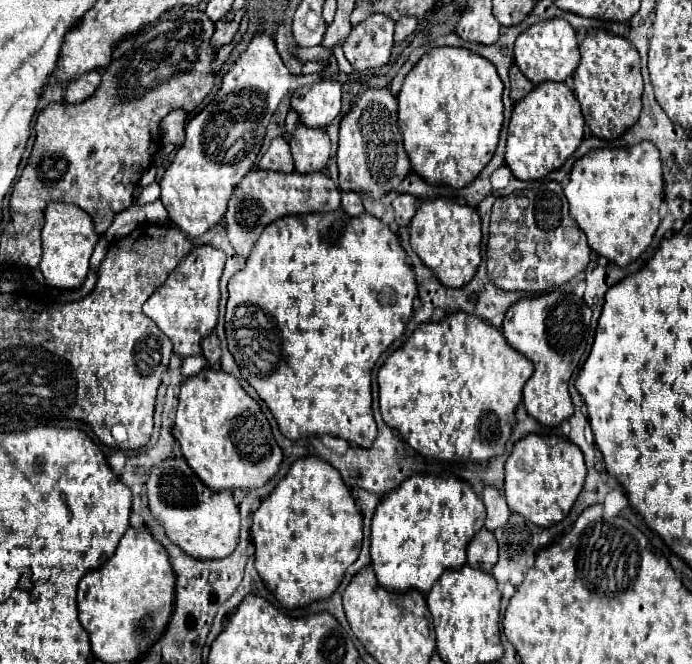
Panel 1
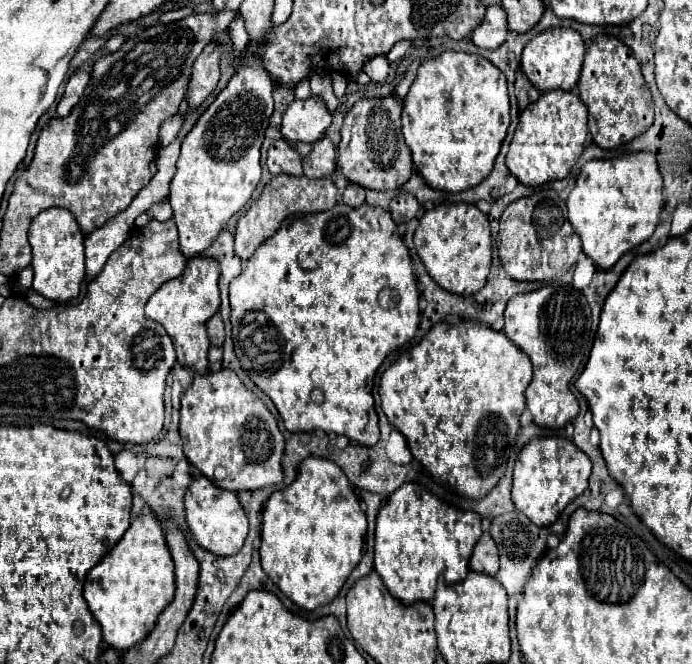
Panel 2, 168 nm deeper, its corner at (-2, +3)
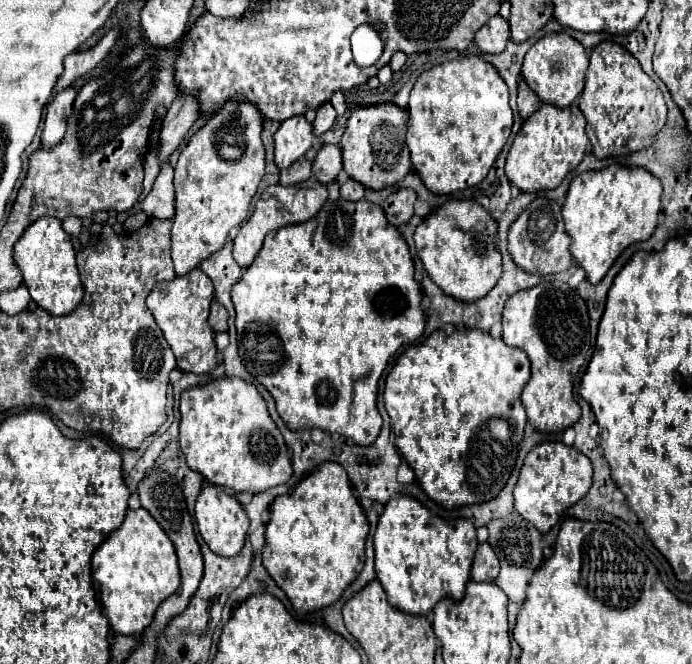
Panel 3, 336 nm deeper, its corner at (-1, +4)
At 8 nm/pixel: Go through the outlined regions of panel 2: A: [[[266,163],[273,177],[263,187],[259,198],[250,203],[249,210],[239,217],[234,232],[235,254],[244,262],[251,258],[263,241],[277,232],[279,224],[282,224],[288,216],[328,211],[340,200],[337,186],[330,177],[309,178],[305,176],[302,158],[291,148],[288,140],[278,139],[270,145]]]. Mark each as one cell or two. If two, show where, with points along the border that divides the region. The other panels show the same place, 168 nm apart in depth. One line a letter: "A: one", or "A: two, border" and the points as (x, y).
A: two, border (304, 174), (279, 173), (273, 176)

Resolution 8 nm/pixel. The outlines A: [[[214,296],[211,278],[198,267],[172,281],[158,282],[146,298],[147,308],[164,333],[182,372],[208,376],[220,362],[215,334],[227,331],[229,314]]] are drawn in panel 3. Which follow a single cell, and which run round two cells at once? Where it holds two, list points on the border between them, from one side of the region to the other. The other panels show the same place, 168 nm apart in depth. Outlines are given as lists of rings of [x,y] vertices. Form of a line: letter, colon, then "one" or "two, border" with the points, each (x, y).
A: two, border (213, 298), (208, 308), (207, 321), (215, 333)

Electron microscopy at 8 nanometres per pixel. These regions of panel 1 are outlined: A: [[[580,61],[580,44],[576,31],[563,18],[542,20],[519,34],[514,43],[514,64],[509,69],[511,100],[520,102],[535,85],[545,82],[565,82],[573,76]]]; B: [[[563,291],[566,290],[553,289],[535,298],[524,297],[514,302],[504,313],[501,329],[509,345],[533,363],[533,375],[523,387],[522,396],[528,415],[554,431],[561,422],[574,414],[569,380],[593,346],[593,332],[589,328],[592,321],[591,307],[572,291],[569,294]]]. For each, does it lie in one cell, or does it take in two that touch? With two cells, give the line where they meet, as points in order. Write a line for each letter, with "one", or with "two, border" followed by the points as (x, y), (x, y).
A: two, border (514, 62), (518, 69), (534, 85)
B: one

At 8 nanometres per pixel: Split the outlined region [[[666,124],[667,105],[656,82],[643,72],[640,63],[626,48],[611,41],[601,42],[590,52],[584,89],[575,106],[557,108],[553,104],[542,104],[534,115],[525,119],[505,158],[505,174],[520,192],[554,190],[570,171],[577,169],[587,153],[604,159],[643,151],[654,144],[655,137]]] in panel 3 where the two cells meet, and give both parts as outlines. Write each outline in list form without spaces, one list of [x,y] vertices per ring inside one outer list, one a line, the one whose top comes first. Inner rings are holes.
[[[611,41],[601,42],[590,52],[584,89],[575,106],[582,111],[586,119],[585,132],[589,138],[590,152],[597,158],[626,156],[650,148],[662,127],[667,124],[667,105],[663,92],[658,89],[656,82],[643,72],[640,63],[626,48]]]
[[[553,104],[540,105],[534,115],[525,119],[505,158],[508,181],[525,193],[554,190],[570,171],[577,169],[584,156],[590,152],[585,128],[586,119],[576,106],[557,108]]]

